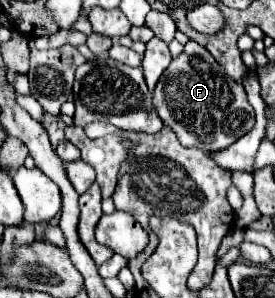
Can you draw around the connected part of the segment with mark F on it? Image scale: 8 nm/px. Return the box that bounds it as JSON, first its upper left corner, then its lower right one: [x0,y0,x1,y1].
[154,40,254,154]

